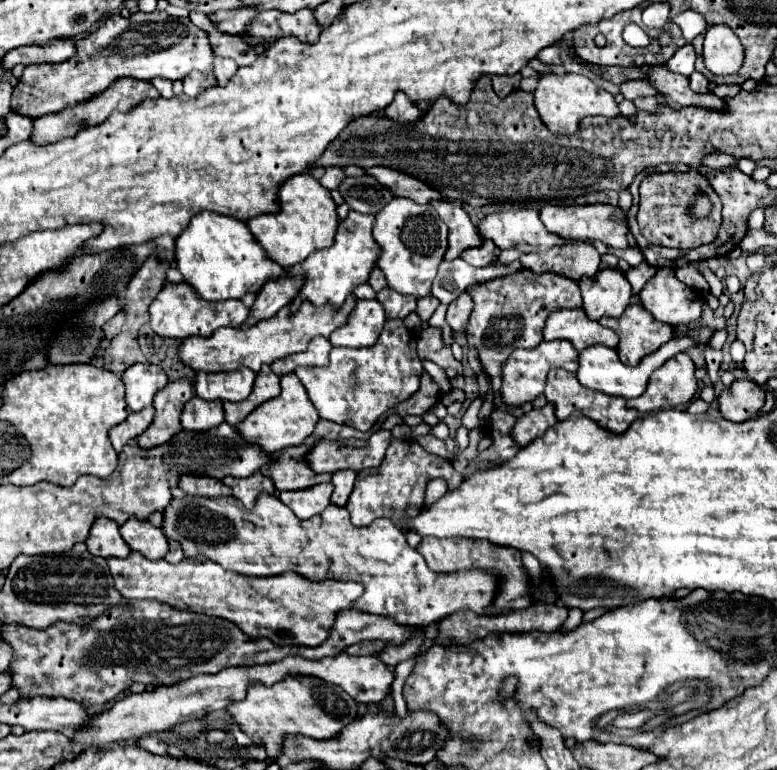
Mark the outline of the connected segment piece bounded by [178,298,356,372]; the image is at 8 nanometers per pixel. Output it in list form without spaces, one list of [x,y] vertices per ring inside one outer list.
[[[350,298],[346,302],[346,306],[340,306],[340,308],[312,306],[310,302],[304,302],[296,314],[290,314],[290,306],[284,306],[276,316],[272,316],[270,320],[262,320],[248,330],[220,328],[210,338],[190,336],[188,340],[182,342],[178,356],[184,364],[192,366],[194,370],[202,370],[202,372],[238,370],[240,366],[248,366],[254,372],[260,372],[262,362],[272,364],[278,358],[286,358],[290,354],[304,352],[308,348],[308,342],[314,336],[328,338],[336,328],[340,328],[348,322],[348,316],[354,310],[354,304],[356,304],[356,298]]]

